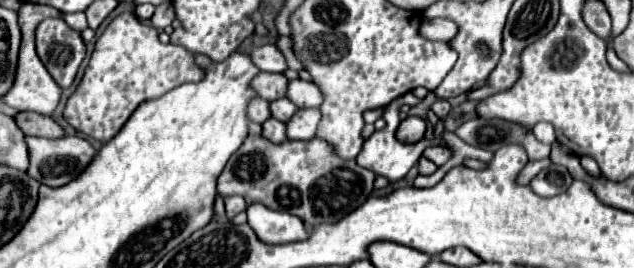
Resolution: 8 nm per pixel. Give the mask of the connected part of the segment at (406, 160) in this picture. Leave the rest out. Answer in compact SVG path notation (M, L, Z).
M408 92L403 96L393 100L391 104L386 106L386 109L383 113L382 117L387 117L387 123L383 130L375 130L367 140L365 140L365 144L363 144L363 150L359 152L359 156L357 156L357 164L359 166L363 166L363 168L367 168L367 170L373 170L375 174L379 174L379 176L385 176L387 180L391 180L391 182L395 182L395 180L401 180L409 170L411 170L411 166L423 156L423 152L425 152L425 148L429 148L429 146L437 146L437 144L443 144L445 148L447 148L447 142L445 140L441 140L441 138L437 138L437 140L421 140L421 142L417 142L417 144L403 144L403 142L399 142L397 138L395 138L395 130L397 130L397 126L400 123L400 107L404 104L419 104L421 102L420 99L415 97L412 92Z

